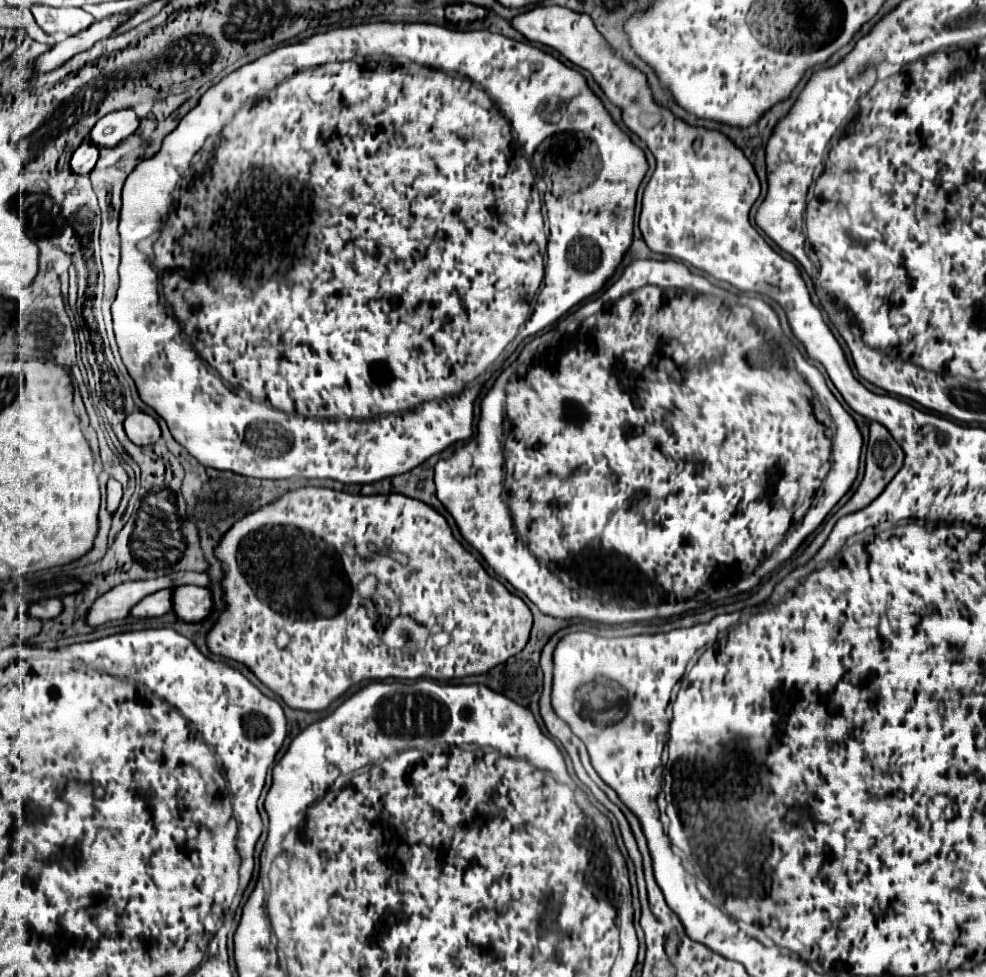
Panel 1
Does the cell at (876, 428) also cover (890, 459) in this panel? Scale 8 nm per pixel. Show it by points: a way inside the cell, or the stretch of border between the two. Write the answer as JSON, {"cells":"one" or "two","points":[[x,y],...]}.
{"cells":"one","points":[[883,444]]}

